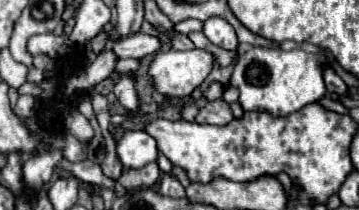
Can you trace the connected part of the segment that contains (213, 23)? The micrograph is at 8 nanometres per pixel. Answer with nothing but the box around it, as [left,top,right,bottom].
[202,17,238,49]

